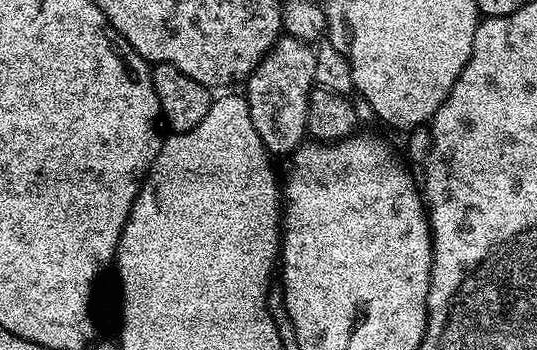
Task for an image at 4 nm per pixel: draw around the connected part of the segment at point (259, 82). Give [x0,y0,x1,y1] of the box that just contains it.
[245,34,315,157]

